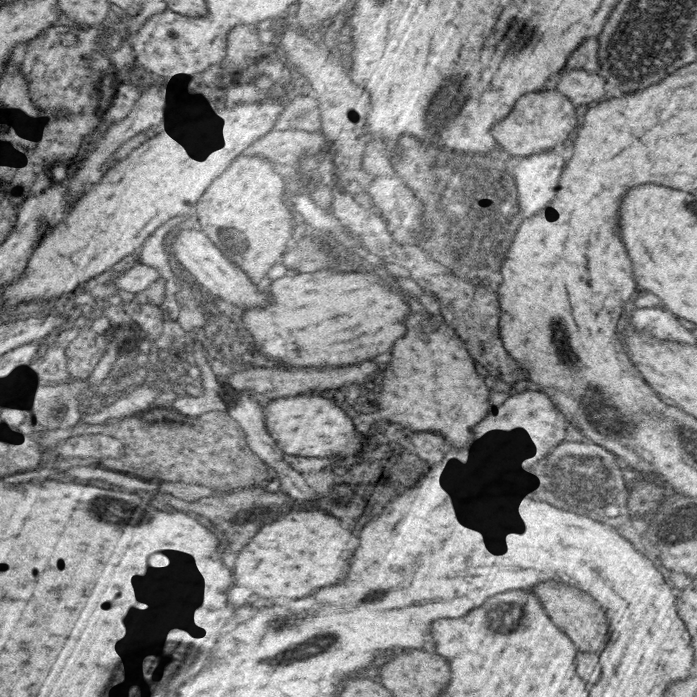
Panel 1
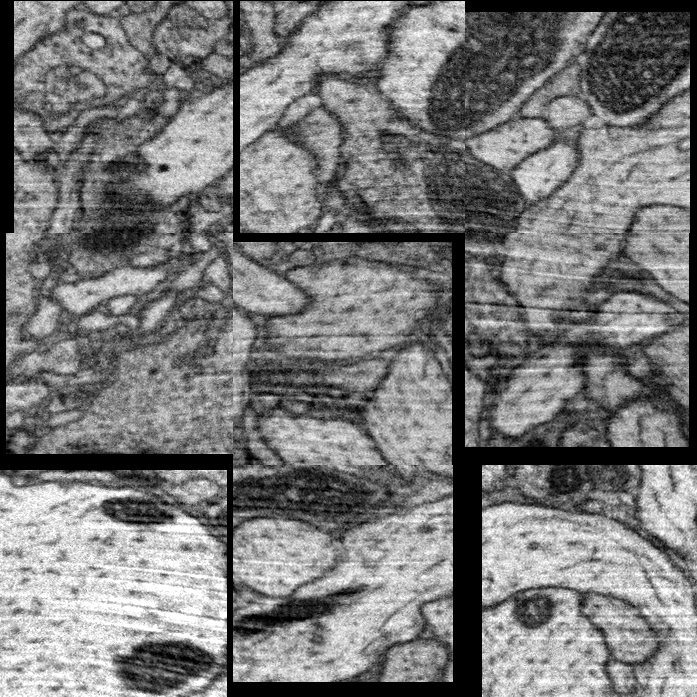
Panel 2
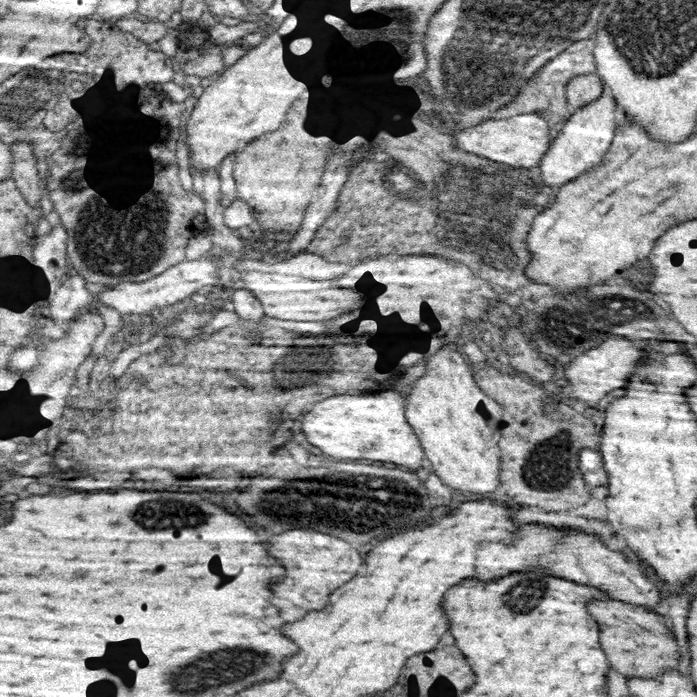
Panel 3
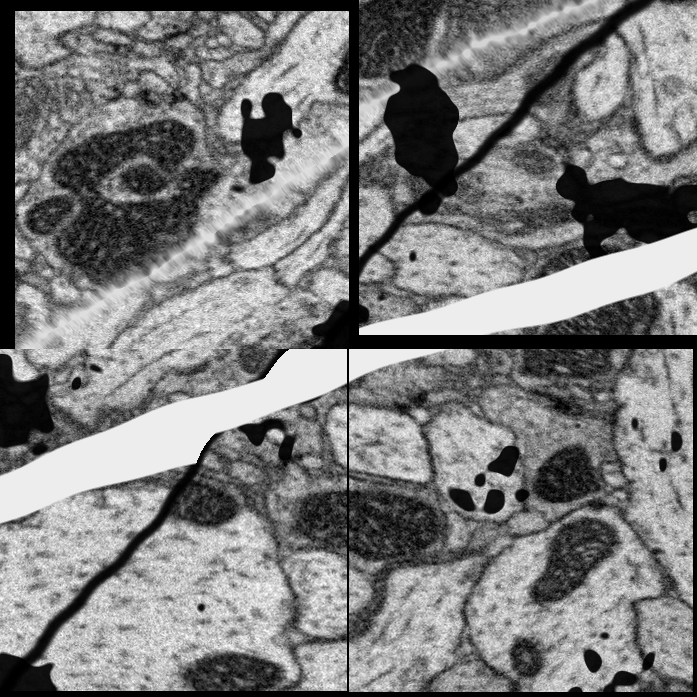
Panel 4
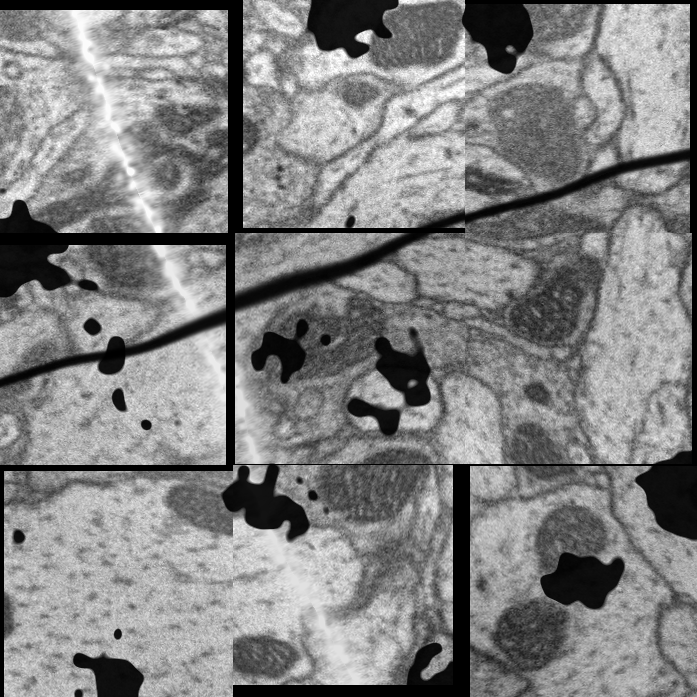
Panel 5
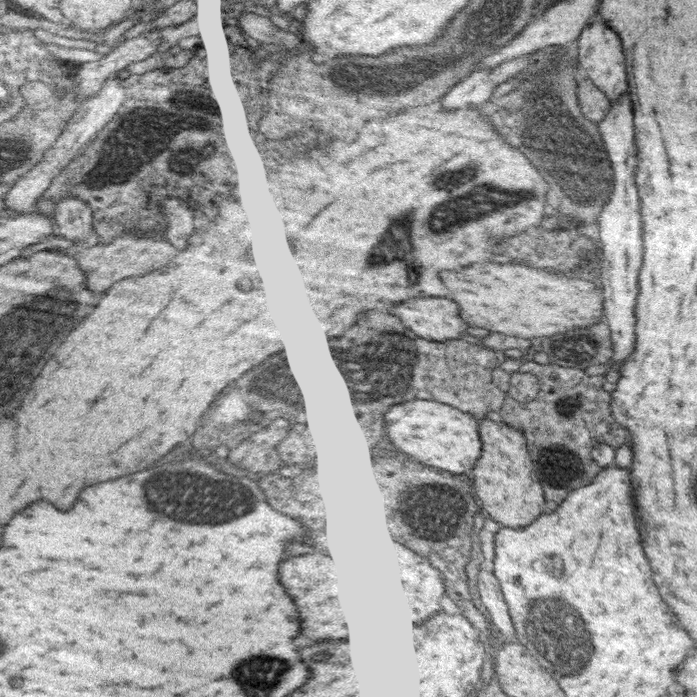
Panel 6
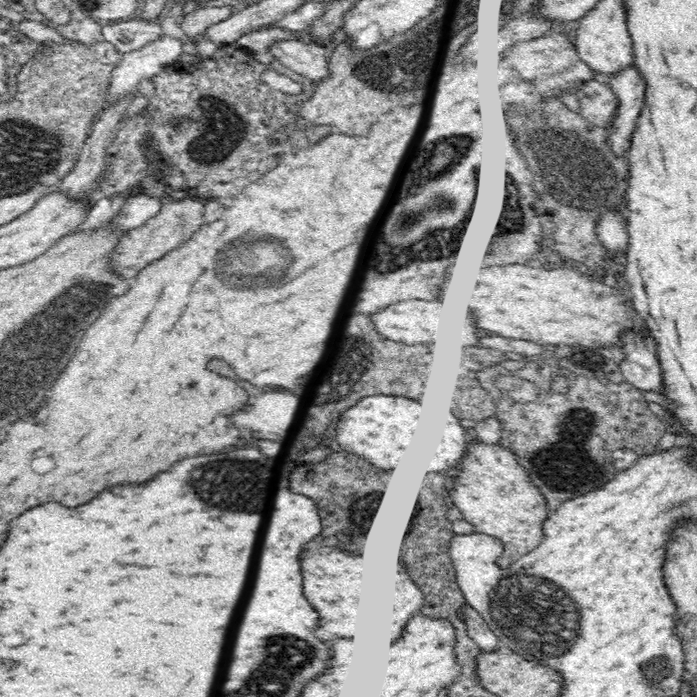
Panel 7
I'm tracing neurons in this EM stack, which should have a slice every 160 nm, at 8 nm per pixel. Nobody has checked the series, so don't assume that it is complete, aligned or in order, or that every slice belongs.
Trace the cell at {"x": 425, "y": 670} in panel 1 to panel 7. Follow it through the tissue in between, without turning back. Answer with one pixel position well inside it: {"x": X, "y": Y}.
{"x": 505, "y": 673}

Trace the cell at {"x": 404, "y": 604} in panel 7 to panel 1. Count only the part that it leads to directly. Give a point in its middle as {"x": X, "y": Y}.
{"x": 308, "y": 551}

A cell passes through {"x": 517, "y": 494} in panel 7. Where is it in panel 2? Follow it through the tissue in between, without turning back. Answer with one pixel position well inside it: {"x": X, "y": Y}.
{"x": 420, "y": 430}

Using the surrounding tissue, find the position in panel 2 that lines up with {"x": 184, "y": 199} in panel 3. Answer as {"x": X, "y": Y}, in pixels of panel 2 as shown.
{"x": 192, "y": 191}

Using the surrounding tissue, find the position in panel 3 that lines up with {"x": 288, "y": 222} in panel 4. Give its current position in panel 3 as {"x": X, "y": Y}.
{"x": 258, "y": 229}

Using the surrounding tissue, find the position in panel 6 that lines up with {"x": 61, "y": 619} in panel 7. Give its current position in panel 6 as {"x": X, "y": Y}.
{"x": 65, "y": 634}

